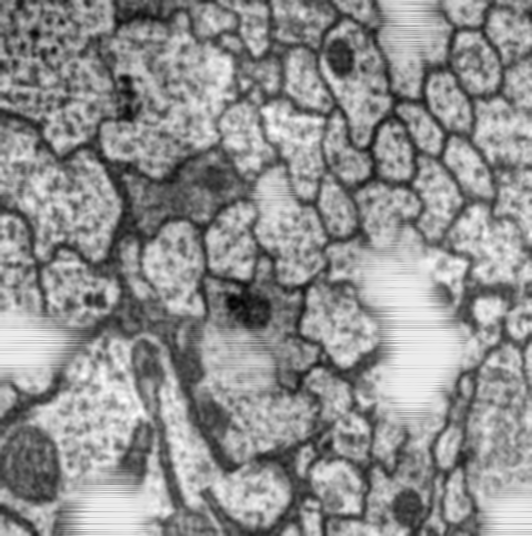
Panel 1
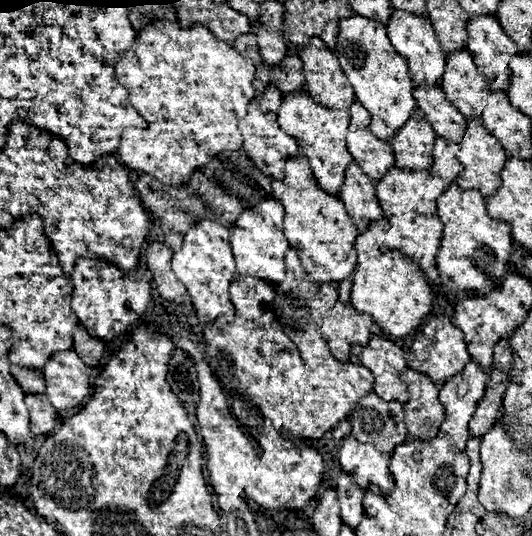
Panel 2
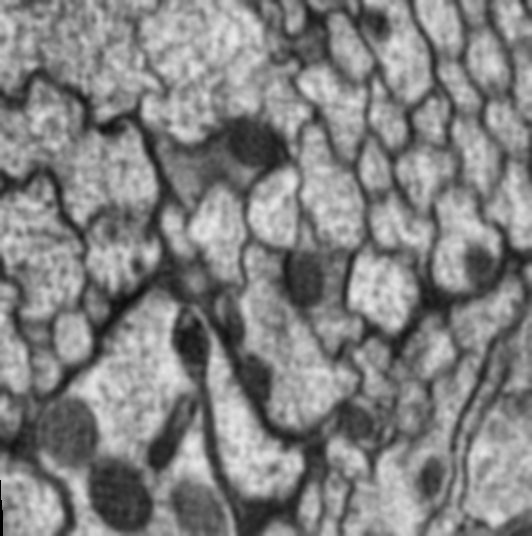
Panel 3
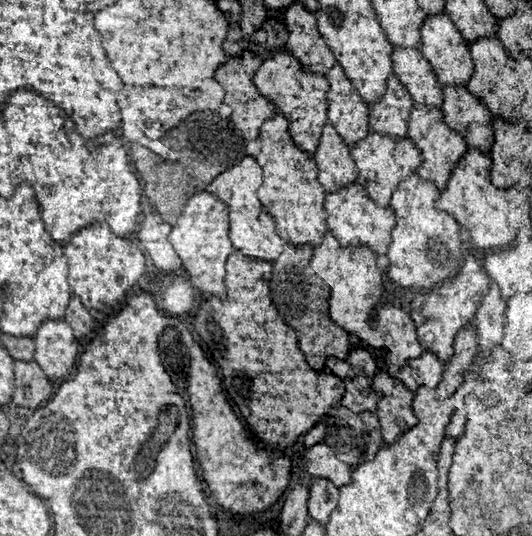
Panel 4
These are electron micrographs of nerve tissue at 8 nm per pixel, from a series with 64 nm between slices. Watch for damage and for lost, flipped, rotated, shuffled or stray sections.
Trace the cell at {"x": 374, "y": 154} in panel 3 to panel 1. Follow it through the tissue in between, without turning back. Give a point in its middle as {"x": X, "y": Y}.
{"x": 335, "y": 206}

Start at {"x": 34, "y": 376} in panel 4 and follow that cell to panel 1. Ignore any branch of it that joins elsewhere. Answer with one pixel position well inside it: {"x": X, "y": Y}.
{"x": 6, "y": 397}

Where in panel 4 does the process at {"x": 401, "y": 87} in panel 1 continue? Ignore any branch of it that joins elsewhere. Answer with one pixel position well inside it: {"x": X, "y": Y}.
{"x": 396, "y": 6}

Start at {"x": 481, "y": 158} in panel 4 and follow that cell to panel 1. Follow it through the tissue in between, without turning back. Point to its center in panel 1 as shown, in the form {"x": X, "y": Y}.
{"x": 499, "y": 262}

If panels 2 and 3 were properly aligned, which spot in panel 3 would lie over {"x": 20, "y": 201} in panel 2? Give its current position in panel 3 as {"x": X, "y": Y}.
{"x": 36, "y": 161}

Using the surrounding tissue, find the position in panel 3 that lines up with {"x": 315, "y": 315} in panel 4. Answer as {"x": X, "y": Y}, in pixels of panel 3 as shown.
{"x": 333, "y": 297}

